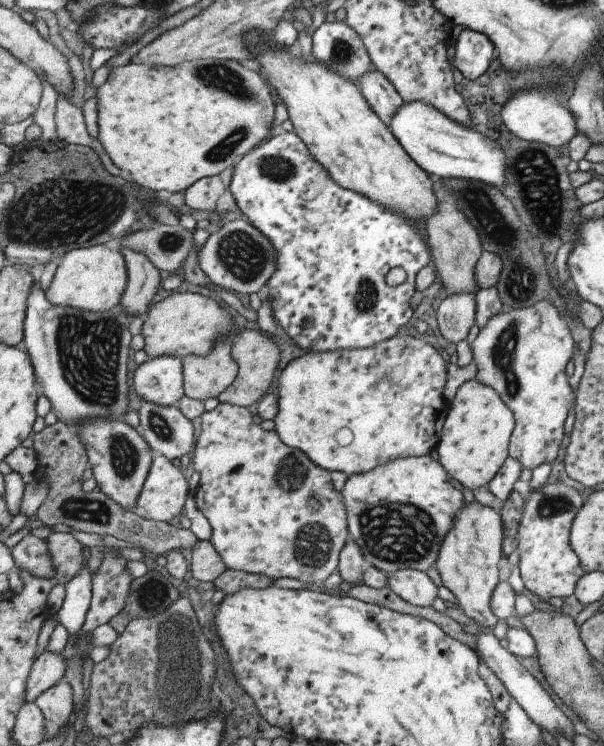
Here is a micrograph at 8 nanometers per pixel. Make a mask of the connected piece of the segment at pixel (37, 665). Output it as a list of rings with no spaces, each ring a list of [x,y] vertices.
[[[47,650],[41,652],[31,664],[27,682],[25,682],[24,703],[31,703],[48,687],[62,681],[66,664],[60,654],[53,654]]]

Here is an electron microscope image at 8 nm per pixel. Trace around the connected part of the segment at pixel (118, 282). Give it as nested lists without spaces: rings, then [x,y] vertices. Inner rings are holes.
[[[103,245],[73,249],[57,261],[57,269],[44,293],[51,305],[71,307],[85,312],[111,310],[119,303],[127,283],[127,274],[121,252],[108,250]]]

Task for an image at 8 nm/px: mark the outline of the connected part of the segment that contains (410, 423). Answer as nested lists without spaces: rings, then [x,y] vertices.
[[[399,334],[366,349],[304,351],[281,370],[277,379],[274,432],[291,449],[301,450],[316,466],[331,472],[357,474],[393,458],[429,455],[436,450],[447,414],[443,386],[447,366],[439,352],[415,336]]]

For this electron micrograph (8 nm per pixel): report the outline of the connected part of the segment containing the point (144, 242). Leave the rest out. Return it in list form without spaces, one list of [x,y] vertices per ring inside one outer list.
[[[156,225],[154,228],[131,232],[123,241],[125,247],[139,252],[155,269],[172,274],[182,268],[191,248],[193,232],[177,226]]]

